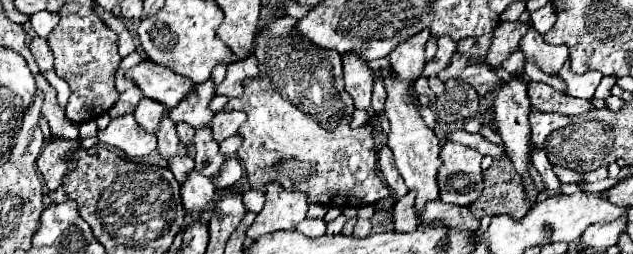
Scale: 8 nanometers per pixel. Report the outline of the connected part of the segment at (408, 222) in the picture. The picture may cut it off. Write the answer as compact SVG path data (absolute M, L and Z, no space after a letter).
M407 193L403 199L399 199L395 205L393 205L393 225L395 225L395 231L401 231L401 233L413 233L419 225L419 219L413 211L413 201L415 201L415 195Z

